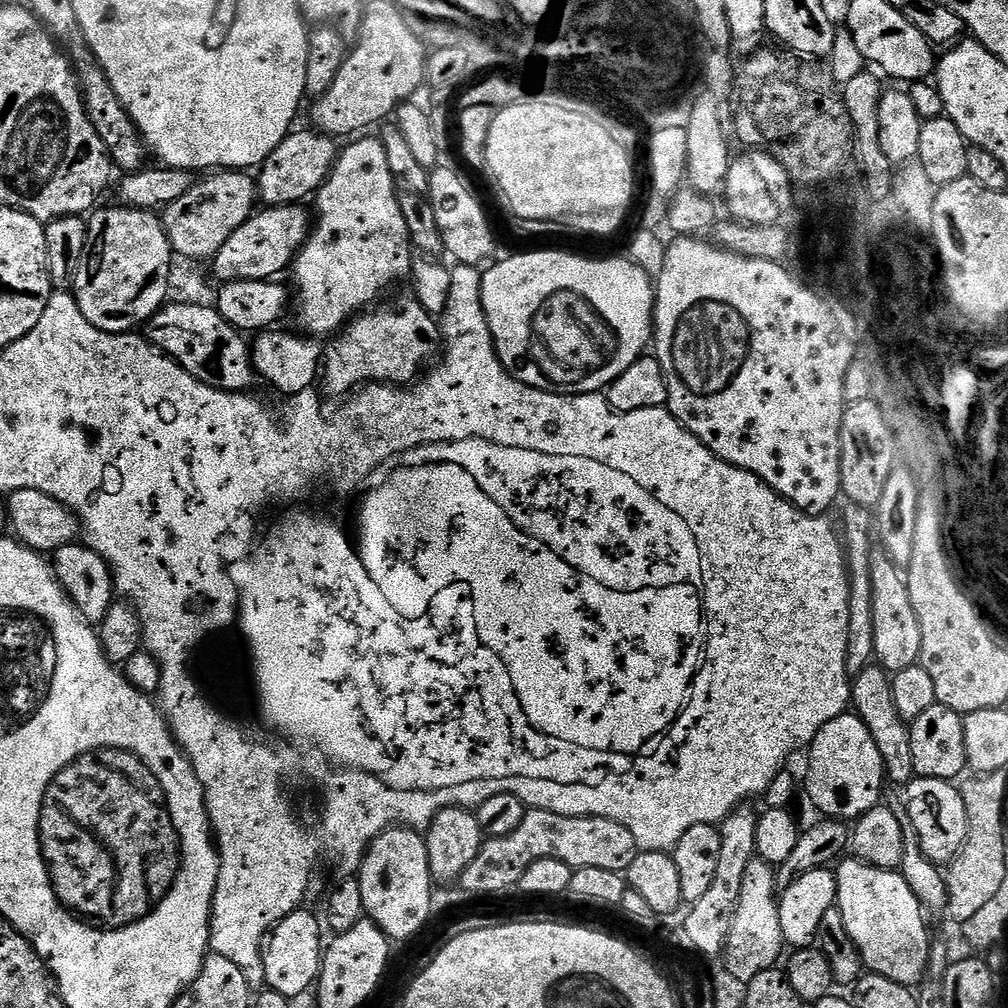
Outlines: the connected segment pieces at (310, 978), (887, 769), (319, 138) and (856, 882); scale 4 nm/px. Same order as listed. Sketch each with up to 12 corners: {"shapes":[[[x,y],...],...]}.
{"shapes":[[[312,912],[277,924],[266,985],[297,998],[320,979],[326,940]],[[870,666],[852,680],[855,715],[870,730],[884,774],[916,776],[910,724],[892,676]],[[293,131],[259,165],[265,205],[300,204],[332,172],[337,141]],[[844,858],[840,909],[865,969],[919,985],[930,939],[899,871]]]}

